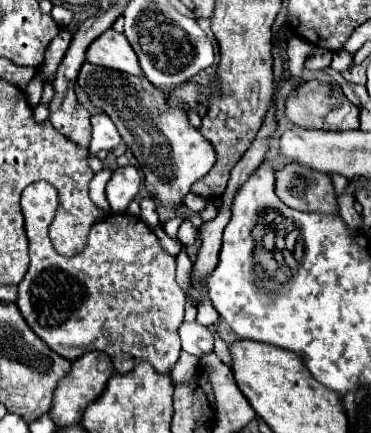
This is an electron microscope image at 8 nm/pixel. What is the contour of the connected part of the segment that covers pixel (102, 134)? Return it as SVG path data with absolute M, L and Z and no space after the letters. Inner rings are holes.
M107 114L91 116L91 126L93 126L91 144L89 144L91 154L97 154L99 150L109 150L111 152L121 142L121 136L119 136L117 128Z

